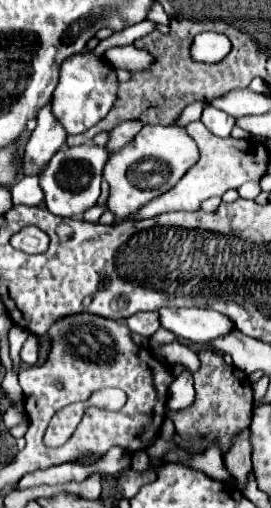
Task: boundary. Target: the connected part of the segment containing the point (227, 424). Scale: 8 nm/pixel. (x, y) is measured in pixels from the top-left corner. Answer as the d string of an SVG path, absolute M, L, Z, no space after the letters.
M204 350L200 356L200 370L194 374L194 388L196 388L196 402L192 408L186 408L184 412L168 414L172 418L176 432L182 438L200 438L206 436L208 446L214 440L220 440L222 452L226 452L232 444L232 436L236 432L242 432L252 422L252 386L246 378L246 374L230 364L224 362L224 358L218 352Z

